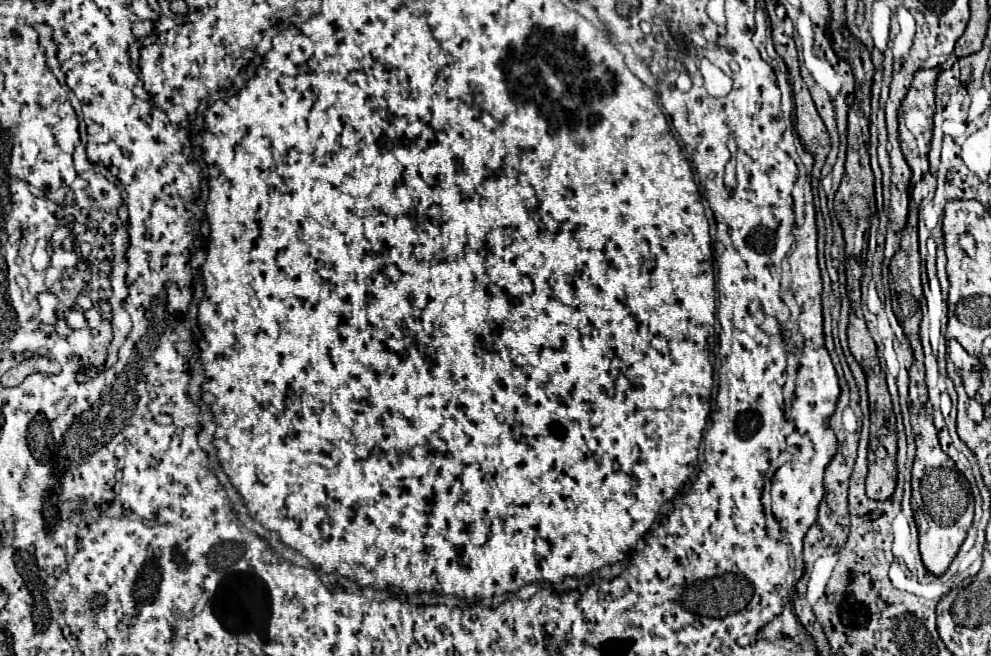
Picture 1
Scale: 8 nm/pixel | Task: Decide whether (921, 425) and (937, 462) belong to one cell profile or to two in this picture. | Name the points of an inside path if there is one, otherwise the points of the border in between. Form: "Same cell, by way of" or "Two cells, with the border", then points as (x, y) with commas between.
Same cell, by way of (925, 443), (930, 459)

